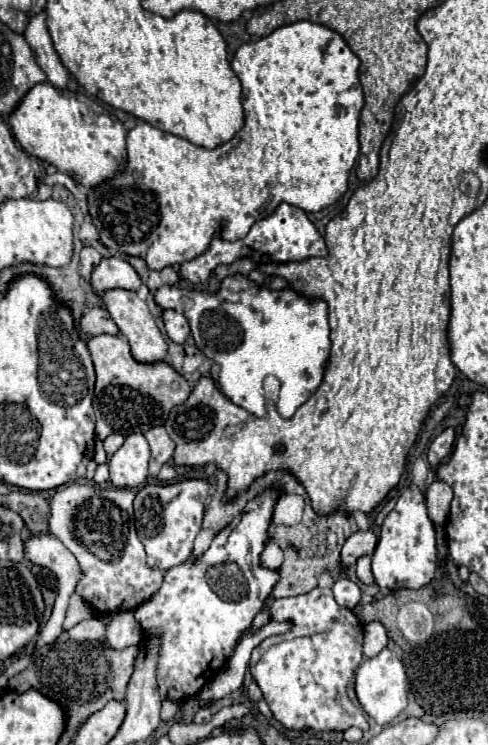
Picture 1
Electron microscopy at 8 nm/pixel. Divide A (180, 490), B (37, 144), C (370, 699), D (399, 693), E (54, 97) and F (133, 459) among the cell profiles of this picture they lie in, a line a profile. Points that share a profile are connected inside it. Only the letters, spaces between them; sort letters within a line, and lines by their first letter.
A
B E
C D
F

